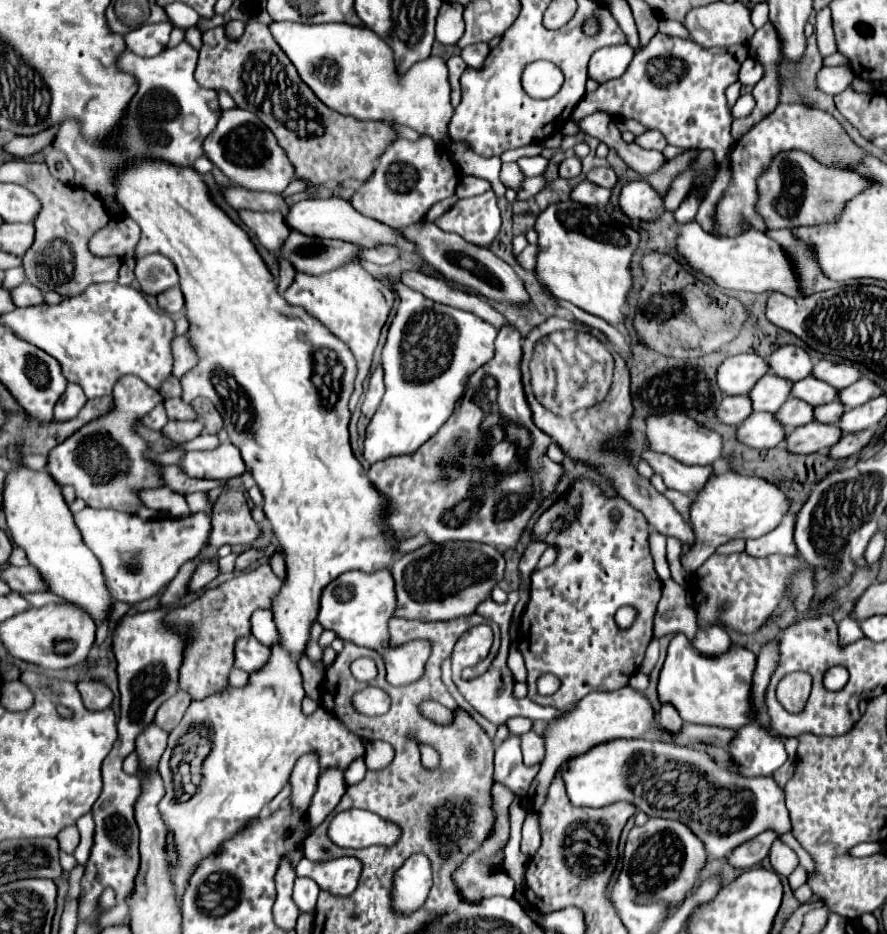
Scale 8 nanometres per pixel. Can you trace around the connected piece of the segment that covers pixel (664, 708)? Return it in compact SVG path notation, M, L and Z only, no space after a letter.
M663 702L663 704L661 704L659 720L661 720L661 726L663 726L665 730L671 730L671 732L679 730L681 724L683 724L683 720L681 720L677 708L675 708L673 704L669 704L669 702Z

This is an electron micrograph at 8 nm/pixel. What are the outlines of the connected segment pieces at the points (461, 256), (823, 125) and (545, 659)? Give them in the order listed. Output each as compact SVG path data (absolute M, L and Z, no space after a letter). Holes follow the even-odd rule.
M431 222L411 224L411 228L399 228L399 230L403 232L403 236L407 236L409 240L415 240L415 244L419 244L419 254L427 260L427 264L431 264L435 270L439 270L445 278L471 286L479 294L491 298L493 302L505 302L505 304L509 304L509 302L511 304L529 304L531 302L531 298L525 292L523 282L519 280L515 270L505 260L495 256L489 248L471 244L453 232L435 228L435 224L431 224Z
M779 104L769 116L765 116L759 124L755 124L747 134L743 134L737 140L729 156L731 186L719 198L713 214L715 236L733 238L733 236L741 236L747 228L767 232L767 224L757 210L757 202L759 202L757 180L767 172L771 160L777 154L789 150L803 150L825 168L835 168L835 170L857 168L857 164L861 164L861 160L867 156L867 152L849 138L843 126L829 112L821 108L801 106L801 104Z
M581 478L579 482L573 484L571 492L567 492L555 506L551 506L547 512L541 514L541 518L537 520L533 532L535 532L537 540L555 542L555 548L557 548L559 556L557 556L557 560L555 560L551 566L533 572L533 576L531 576L531 600L529 600L529 604L527 604L527 608L525 608L525 614L523 614L523 618L521 618L519 650L521 650L523 658L525 658L525 666L527 666L527 672L529 672L529 674L527 674L527 684L529 684L529 694L527 694L527 698L531 698L531 700L537 702L537 704L545 704L545 706L555 706L555 708L561 708L561 710L569 710L569 708L575 708L577 702L579 702L581 698L585 698L587 694L591 694L591 692L613 692L613 690L619 690L619 688L627 686L627 684L629 684L629 678L639 670L639 666L641 666L641 662L643 662L645 650L647 650L647 646L649 646L649 642L651 642L651 638L653 638L653 616L655 616L657 602L659 602L659 598L661 598L661 580L659 580L657 572L653 570L653 560L651 560L649 544L647 544L647 536L649 536L649 532L651 532L651 526L647 524L647 520L641 516L639 510L635 510L631 504L627 504L627 500L623 500L623 498L619 498L619 496L615 496L615 498L605 498L605 494L603 494L591 480ZM613 510L619 512L619 518L613 518L613 516L611 516ZM625 604L635 606L637 612L639 612L639 614L637 614L637 622L635 622L629 630L617 628L617 624L615 624L615 620L613 620L617 608L621 608L621 606L625 606ZM543 674L553 674L553 676L557 676L559 682L561 682L559 690L557 690L555 694L551 694L551 696L541 696L541 694L537 692L537 680L539 680L539 676L543 676Z

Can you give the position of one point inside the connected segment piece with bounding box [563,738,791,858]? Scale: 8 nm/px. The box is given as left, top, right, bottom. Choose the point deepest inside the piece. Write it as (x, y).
(678, 783)

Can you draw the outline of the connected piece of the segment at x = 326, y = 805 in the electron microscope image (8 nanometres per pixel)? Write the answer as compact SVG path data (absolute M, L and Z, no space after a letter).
M327 770L319 776L319 788L309 804L307 816L309 816L309 828L315 830L339 804L341 796L345 794L345 780L341 770Z

